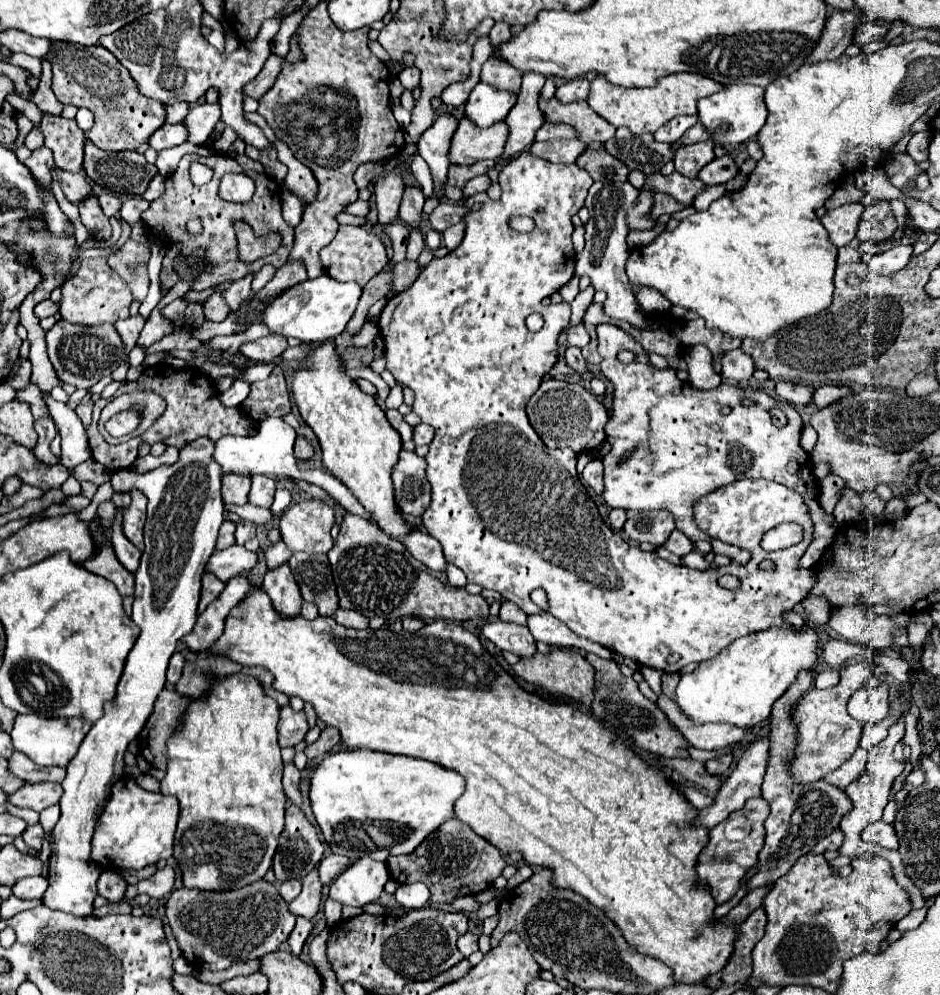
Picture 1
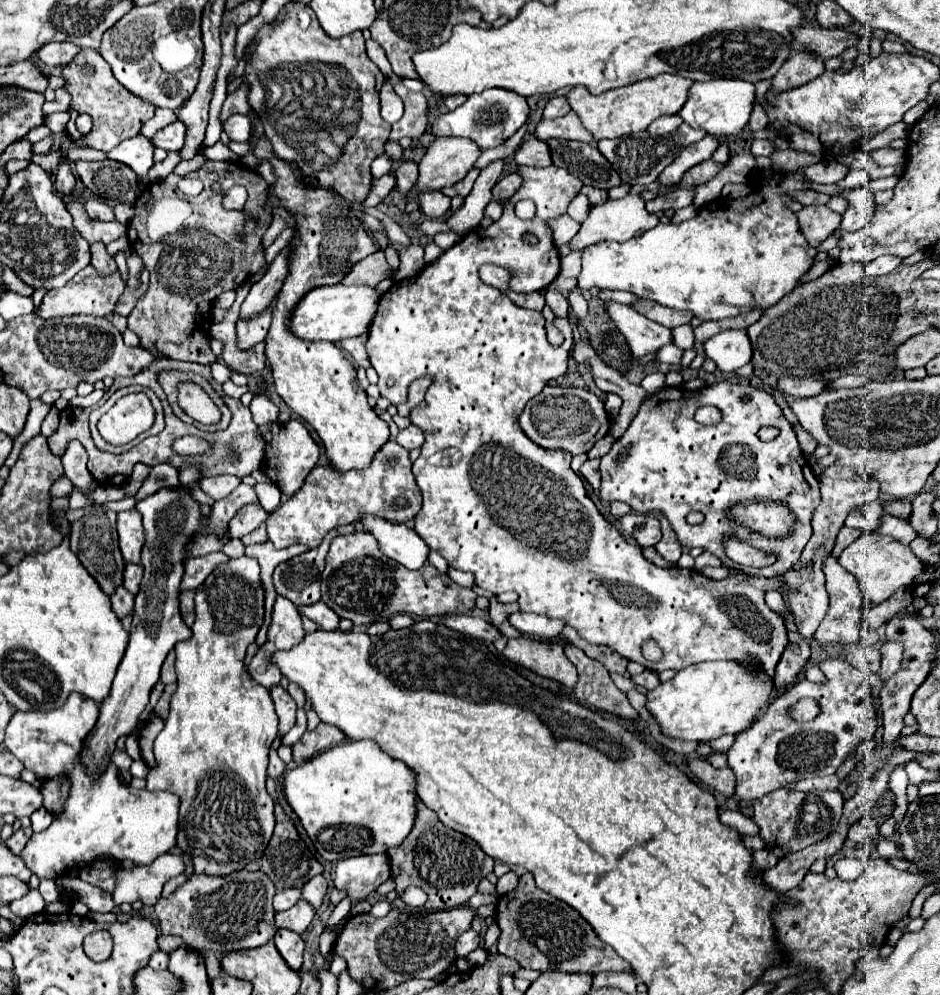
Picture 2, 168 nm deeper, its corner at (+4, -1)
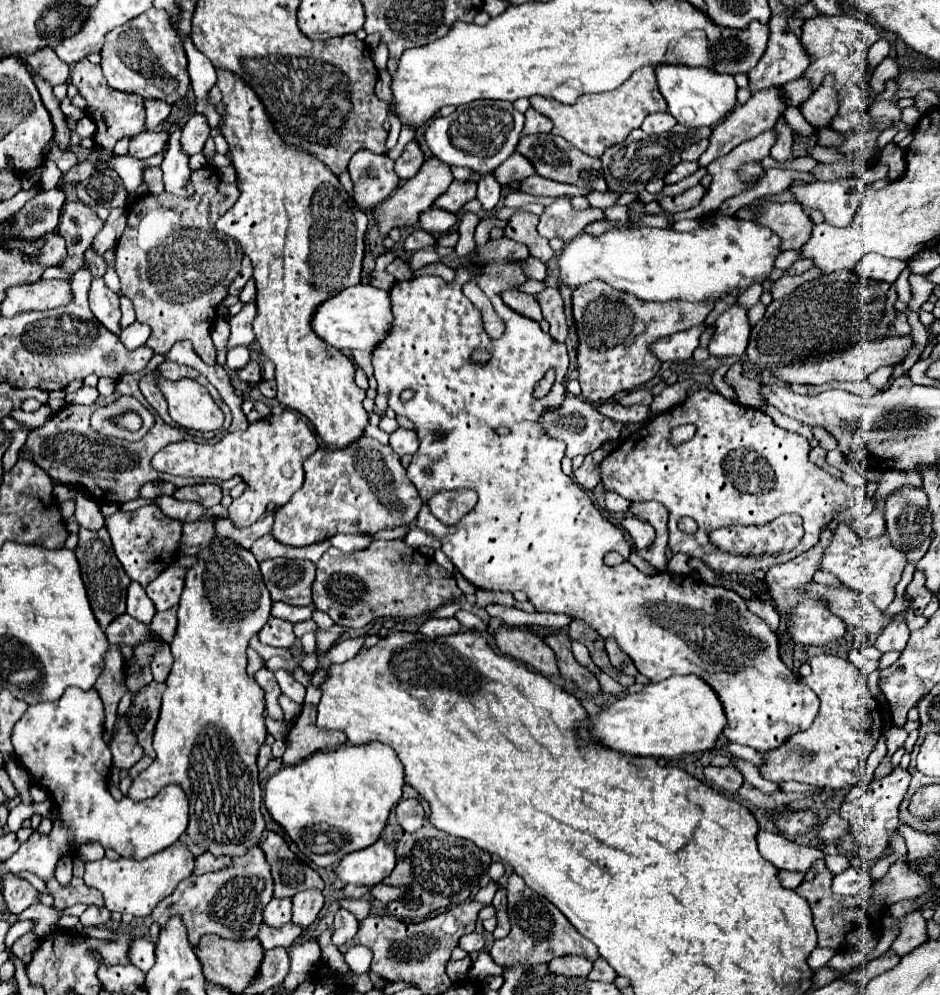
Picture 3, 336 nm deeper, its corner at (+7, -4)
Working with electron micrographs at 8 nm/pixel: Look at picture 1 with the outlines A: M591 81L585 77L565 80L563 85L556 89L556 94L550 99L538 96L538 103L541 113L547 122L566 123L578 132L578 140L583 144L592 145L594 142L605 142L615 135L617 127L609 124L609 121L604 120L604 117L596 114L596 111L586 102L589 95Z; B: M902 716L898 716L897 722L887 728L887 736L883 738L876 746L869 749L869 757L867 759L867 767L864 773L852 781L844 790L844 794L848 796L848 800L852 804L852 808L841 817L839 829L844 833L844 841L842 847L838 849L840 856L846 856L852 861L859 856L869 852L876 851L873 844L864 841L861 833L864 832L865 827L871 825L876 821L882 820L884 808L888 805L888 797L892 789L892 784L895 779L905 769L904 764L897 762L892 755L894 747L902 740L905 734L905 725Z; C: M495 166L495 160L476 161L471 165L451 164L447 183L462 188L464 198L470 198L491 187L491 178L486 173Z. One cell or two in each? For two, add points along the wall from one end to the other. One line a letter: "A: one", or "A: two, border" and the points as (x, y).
A: two, border (555, 95), (562, 103), (569, 103), (572, 100), (585, 101)
B: one
C: two, border (485, 174), (472, 177), (463, 188)

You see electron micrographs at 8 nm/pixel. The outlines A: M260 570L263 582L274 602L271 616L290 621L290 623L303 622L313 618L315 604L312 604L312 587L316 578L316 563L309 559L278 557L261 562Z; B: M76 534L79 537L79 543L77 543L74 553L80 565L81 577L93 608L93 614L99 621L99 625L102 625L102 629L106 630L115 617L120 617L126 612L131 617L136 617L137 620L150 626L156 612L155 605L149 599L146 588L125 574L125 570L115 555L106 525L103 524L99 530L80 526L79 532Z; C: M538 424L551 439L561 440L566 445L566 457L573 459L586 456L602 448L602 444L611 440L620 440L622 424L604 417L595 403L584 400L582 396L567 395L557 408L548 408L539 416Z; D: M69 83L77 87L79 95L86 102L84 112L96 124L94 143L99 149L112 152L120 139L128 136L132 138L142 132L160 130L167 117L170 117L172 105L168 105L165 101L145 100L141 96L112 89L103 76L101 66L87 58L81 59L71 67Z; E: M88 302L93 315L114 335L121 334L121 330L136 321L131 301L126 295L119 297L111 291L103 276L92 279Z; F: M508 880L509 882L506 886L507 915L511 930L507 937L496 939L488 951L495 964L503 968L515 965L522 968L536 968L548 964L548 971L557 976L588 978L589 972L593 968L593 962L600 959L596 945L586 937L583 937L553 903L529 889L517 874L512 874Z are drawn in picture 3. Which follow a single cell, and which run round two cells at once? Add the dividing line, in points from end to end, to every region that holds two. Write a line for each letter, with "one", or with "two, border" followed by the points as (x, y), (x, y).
A: two, border (274, 602), (281, 601), (294, 605), (311, 604)
B: two, border (132, 580), (127, 587), (125, 595), (126, 611)
C: one
D: two, border (146, 100), (144, 102), (144, 131)
E: two, border (119, 297), (119, 310), (121, 314), (119, 327), (121, 329)
F: two, border (592, 962), (585, 956), (566, 955), (559, 956), (548, 964)

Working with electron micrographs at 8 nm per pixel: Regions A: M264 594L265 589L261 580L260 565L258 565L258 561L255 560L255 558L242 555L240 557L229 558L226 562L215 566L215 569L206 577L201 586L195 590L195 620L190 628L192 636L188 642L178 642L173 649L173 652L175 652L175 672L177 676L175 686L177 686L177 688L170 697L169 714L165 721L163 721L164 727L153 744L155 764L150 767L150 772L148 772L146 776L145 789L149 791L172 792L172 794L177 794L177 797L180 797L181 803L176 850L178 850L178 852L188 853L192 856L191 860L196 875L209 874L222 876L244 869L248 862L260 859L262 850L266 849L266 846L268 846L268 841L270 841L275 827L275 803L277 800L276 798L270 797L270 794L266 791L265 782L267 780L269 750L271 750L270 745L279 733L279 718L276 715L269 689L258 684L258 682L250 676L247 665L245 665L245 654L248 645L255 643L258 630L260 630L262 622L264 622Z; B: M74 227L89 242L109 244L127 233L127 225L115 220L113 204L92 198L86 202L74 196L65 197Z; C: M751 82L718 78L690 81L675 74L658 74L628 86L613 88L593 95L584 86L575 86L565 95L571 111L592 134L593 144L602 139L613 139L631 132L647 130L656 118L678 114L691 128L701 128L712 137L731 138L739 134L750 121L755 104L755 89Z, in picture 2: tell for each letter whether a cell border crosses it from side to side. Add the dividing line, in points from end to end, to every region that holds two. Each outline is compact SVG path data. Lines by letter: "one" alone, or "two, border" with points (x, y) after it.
A: one
B: two, border (83, 202), (83, 210), (89, 218), (105, 221), (115, 220)
C: two, border (693, 81), (687, 97), (678, 113)

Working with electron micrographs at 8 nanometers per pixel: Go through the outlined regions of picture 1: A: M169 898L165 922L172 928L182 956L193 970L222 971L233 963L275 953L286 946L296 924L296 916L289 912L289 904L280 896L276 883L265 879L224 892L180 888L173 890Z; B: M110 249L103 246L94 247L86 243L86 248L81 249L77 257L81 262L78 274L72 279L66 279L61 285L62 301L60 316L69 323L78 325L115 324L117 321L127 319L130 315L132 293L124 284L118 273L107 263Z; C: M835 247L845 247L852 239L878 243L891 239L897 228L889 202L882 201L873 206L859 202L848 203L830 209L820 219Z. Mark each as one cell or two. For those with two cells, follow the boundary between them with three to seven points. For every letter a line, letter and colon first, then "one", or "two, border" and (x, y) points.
A: one
B: one
C: two, border (867, 206), (860, 215), (859, 225), (856, 229), (857, 237)

